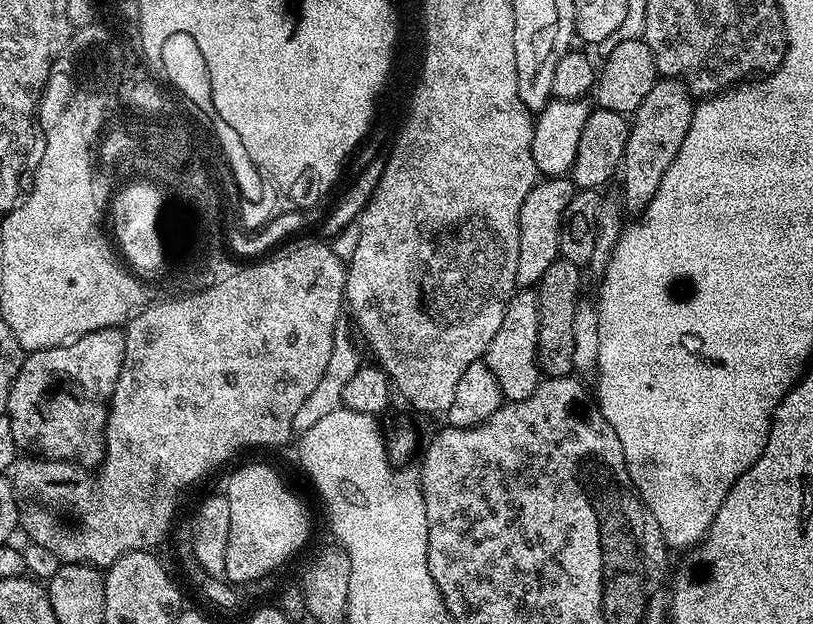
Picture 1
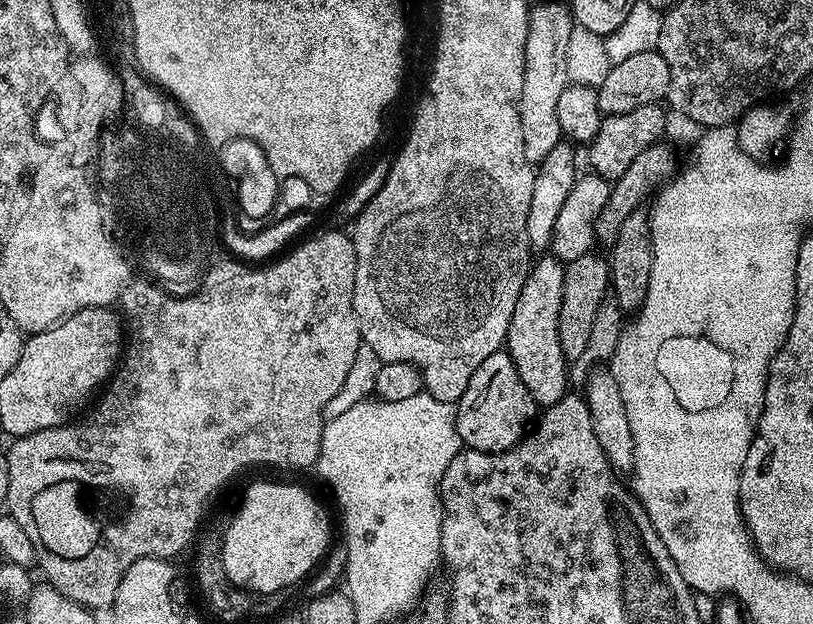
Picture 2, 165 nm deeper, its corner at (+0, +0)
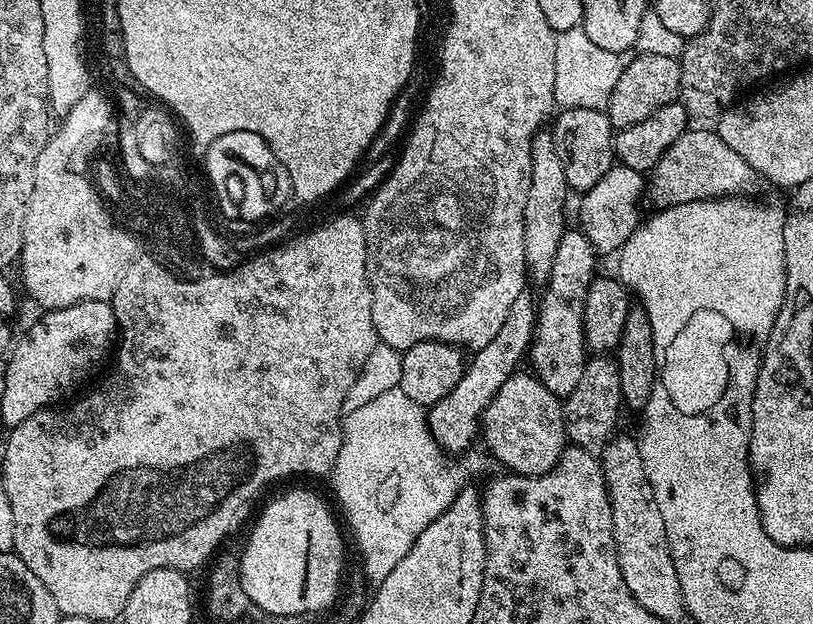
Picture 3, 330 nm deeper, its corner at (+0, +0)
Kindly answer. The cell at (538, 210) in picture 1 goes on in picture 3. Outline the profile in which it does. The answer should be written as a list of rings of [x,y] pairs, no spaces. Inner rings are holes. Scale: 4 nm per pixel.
[[[619,162],[613,163],[610,170],[606,170],[606,174],[602,174],[602,178],[598,178],[598,182],[594,182],[594,186],[590,186],[588,192],[583,193],[580,204],[580,224],[579,231],[590,242],[590,246],[597,254],[604,252],[619,253],[620,247],[628,241],[630,234],[634,234],[634,230],[642,223],[642,215],[640,216],[640,200],[646,196],[646,176],[645,173],[638,170],[630,170],[630,166]]]

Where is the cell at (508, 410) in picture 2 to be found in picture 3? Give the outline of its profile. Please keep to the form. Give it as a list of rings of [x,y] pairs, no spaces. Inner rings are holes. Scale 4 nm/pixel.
[[[518,370],[510,378],[506,378],[498,394],[494,394],[490,406],[486,406],[482,417],[482,440],[484,436],[483,447],[490,453],[491,459],[495,463],[497,460],[498,463],[505,464],[509,473],[517,476],[537,476],[549,472],[566,447],[564,406],[561,397],[550,394],[550,390],[546,390],[546,386],[542,386],[542,382],[536,379],[535,375],[525,372]]]

